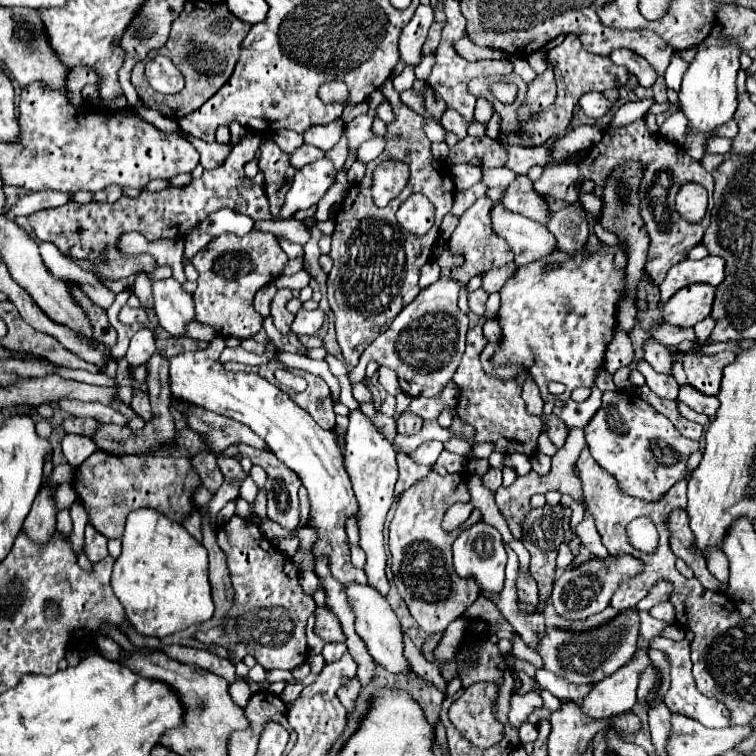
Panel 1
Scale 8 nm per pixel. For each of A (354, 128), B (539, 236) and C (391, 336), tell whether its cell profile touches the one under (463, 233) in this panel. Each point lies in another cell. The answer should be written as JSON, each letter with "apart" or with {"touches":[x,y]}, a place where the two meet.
{"A":"apart","B":{"touches":[499,236]},"C":{"touches":[453,280]}}

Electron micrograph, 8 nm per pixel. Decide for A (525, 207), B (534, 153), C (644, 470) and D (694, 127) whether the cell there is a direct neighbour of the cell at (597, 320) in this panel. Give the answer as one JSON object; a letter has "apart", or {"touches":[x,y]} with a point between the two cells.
{"A":"apart","B":"apart","C":{"touches":[595,412]},"D":"apart"}

